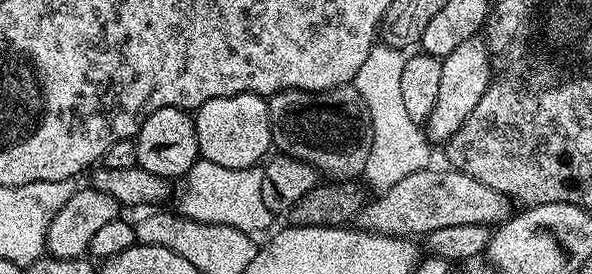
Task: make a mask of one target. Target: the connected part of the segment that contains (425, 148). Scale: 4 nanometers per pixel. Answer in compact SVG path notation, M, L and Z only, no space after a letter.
M377 45L366 57L366 61L362 61L362 69L358 69L354 80L354 86L358 89L372 122L370 157L366 157L362 179L376 193L390 189L390 185L398 185L398 181L410 177L410 173L418 173L431 164L428 162L432 159L433 144L417 123L410 119L409 111L402 101L401 76L405 60L403 50Z

